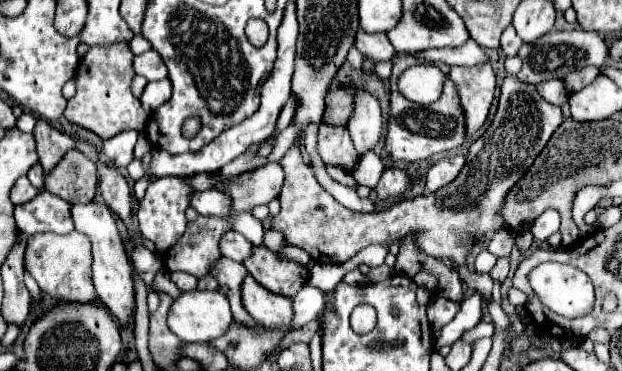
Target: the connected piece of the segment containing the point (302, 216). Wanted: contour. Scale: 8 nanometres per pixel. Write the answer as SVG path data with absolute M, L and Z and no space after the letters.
M506 76L496 116L482 138L470 146L466 164L456 180L434 194L400 200L386 212L374 214L352 212L336 202L318 184L314 172L302 162L300 144L294 142L280 160L286 180L278 196L282 208L272 220L272 230L282 232L286 244L302 248L318 264L342 264L370 244L394 242L404 238L408 232L418 232L420 246L426 254L434 258L454 258L456 264L464 266L464 258L472 248L474 236L488 230L502 230L500 210L506 192L510 192L510 188L526 174L526 168L530 168L530 164L538 158L538 152L542 152L560 124L562 110L546 102L534 84Z

